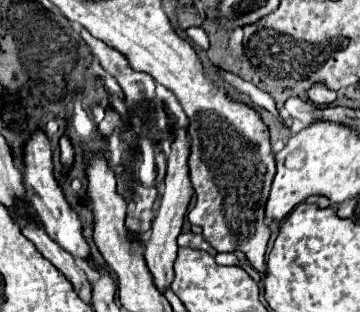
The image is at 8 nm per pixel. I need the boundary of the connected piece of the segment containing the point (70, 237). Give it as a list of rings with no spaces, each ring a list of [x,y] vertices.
[[[34,132],[30,134],[30,140],[24,146],[24,162],[26,162],[26,180],[24,186],[28,190],[28,198],[32,208],[36,210],[38,218],[42,220],[48,236],[52,240],[56,240],[64,250],[68,250],[72,256],[80,256],[80,258],[90,258],[88,254],[88,244],[82,236],[82,224],[78,220],[78,214],[70,208],[64,190],[60,188],[60,184],[54,178],[54,164],[52,164],[52,148],[50,148],[50,140],[46,138],[44,132]]]

